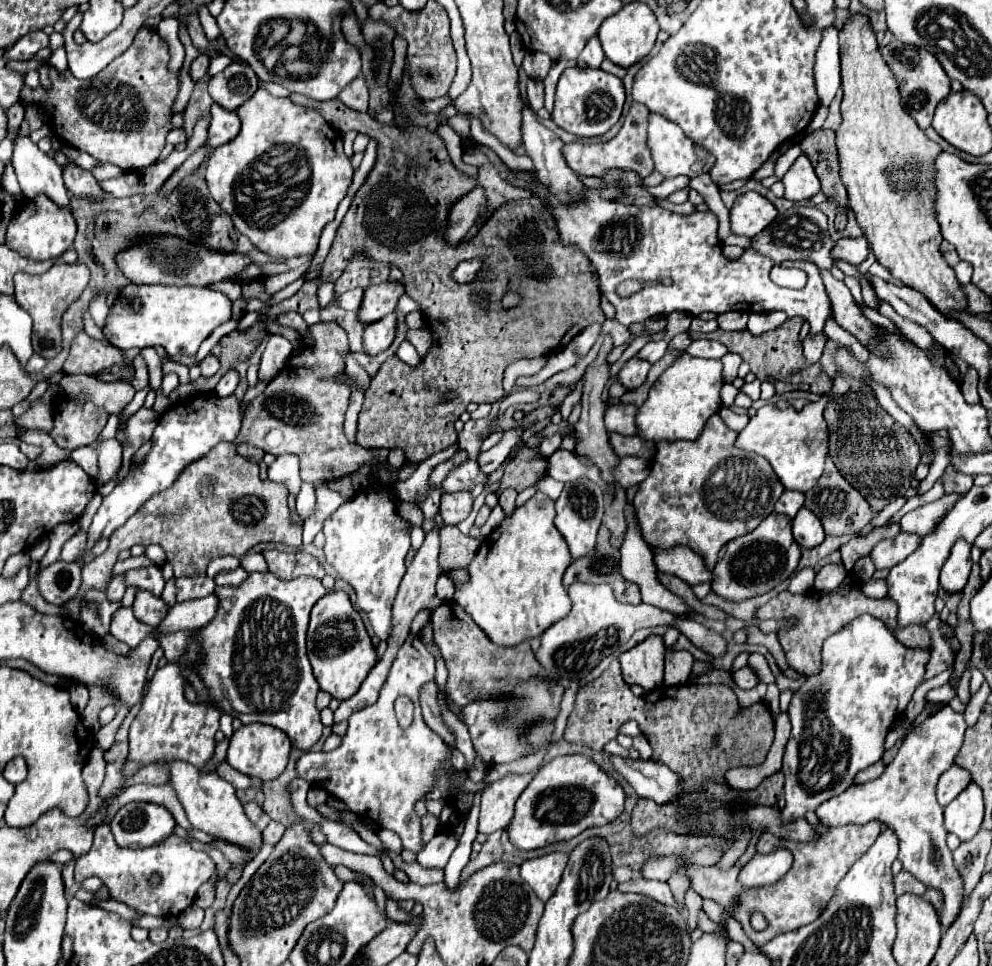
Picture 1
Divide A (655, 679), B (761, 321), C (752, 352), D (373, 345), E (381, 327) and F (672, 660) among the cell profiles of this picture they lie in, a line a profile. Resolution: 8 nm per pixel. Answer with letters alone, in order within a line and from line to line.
A
B
C
D E
F

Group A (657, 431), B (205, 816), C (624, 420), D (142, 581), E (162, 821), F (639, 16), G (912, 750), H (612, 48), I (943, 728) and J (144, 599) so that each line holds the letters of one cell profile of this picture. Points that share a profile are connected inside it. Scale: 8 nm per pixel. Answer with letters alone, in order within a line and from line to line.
A
B
C
D
E
F H
G I
J

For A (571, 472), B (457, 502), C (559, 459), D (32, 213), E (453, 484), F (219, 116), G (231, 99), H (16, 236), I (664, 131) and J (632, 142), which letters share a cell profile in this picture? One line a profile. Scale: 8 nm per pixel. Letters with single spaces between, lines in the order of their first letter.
A C
B
D H
E
F
G
I
J

